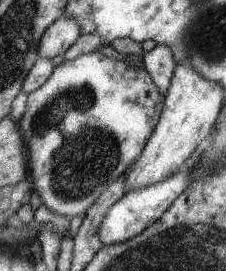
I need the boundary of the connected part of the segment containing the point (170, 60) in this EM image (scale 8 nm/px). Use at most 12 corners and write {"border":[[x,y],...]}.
{"border":[[168,45],[142,56],[143,67],[165,94],[177,64]]}

